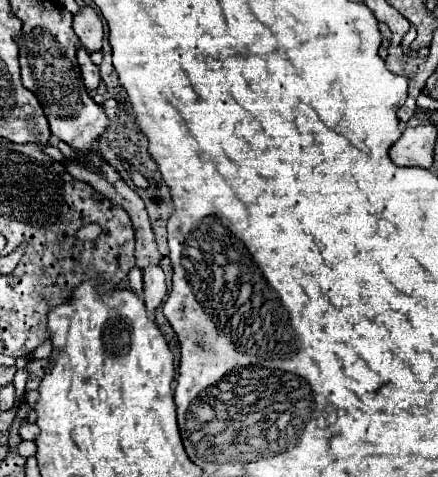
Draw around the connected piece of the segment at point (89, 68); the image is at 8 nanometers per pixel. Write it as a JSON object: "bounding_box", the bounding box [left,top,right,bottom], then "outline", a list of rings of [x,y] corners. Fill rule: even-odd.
{"bounding_box":[77,47,101,91],"outline":[[[79,47],[77,51],[77,61],[79,61],[79,67],[81,67],[81,75],[83,75],[83,83],[89,91],[97,89],[101,79],[99,79],[99,65],[95,65],[91,59],[89,59],[89,51],[85,47]]]}

